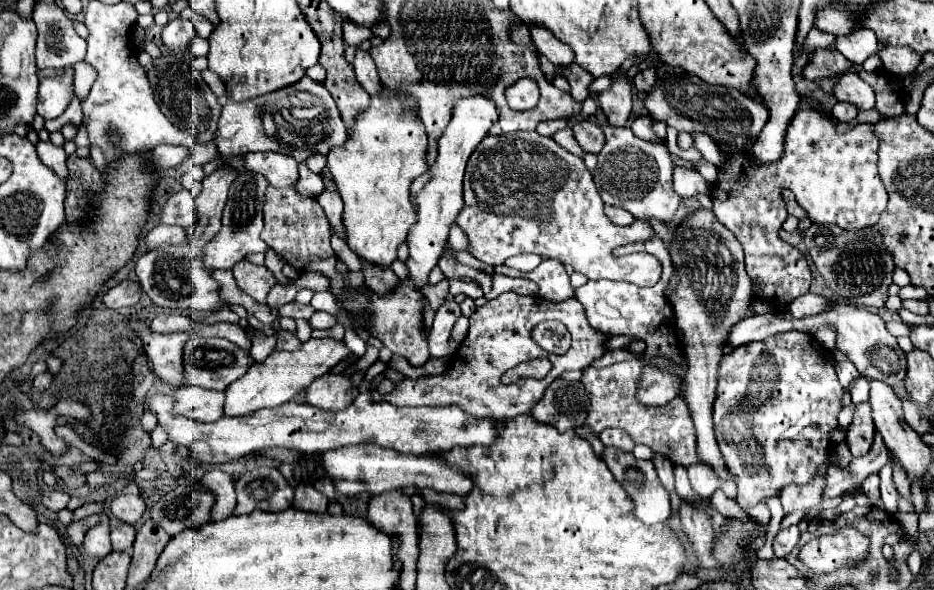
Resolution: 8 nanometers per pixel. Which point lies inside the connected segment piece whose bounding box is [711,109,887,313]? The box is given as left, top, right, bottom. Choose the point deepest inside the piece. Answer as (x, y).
(834, 177)

